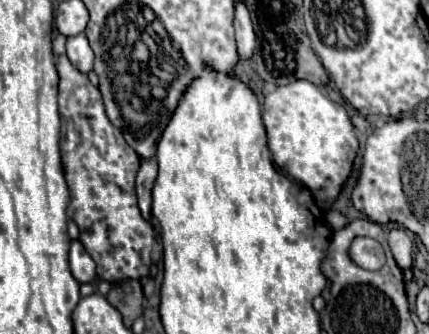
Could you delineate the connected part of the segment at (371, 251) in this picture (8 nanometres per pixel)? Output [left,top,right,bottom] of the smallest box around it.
[349,237,385,271]

